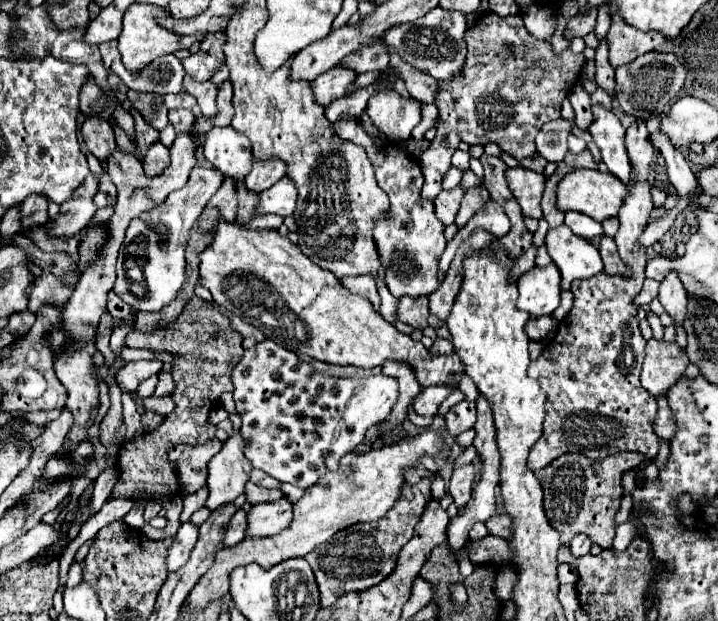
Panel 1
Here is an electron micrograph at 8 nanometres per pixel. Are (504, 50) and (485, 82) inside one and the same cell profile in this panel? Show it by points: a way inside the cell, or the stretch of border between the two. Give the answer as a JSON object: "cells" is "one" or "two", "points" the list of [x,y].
{"cells":"one","points":[[496,69]]}

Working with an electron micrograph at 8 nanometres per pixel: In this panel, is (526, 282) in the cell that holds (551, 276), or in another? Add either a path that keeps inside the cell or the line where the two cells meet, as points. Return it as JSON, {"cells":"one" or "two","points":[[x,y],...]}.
{"cells":"one","points":[[550,275]]}

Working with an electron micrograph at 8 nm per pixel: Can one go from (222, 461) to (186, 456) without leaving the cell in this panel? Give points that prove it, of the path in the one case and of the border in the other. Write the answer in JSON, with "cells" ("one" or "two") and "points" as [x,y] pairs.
{"cells":"two","points":[[207,485],[208,463],[212,460],[212,457],[214,457],[214,455],[216,455],[216,453],[218,453],[218,451],[222,448],[223,443]]}

